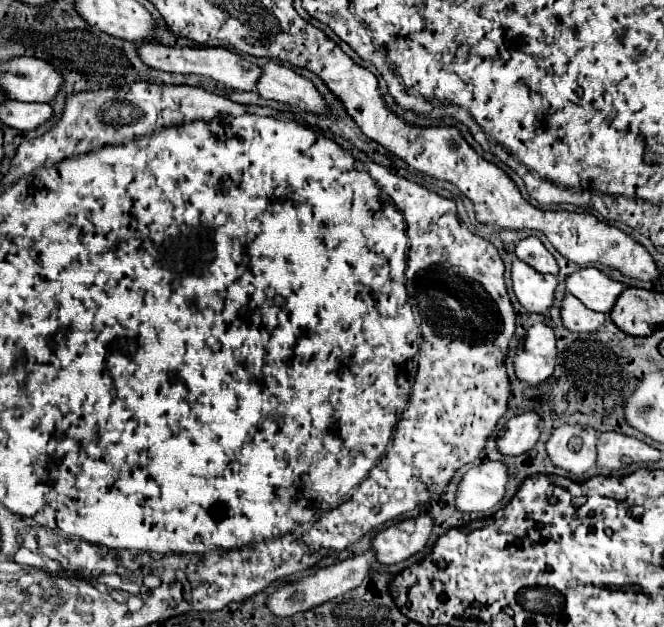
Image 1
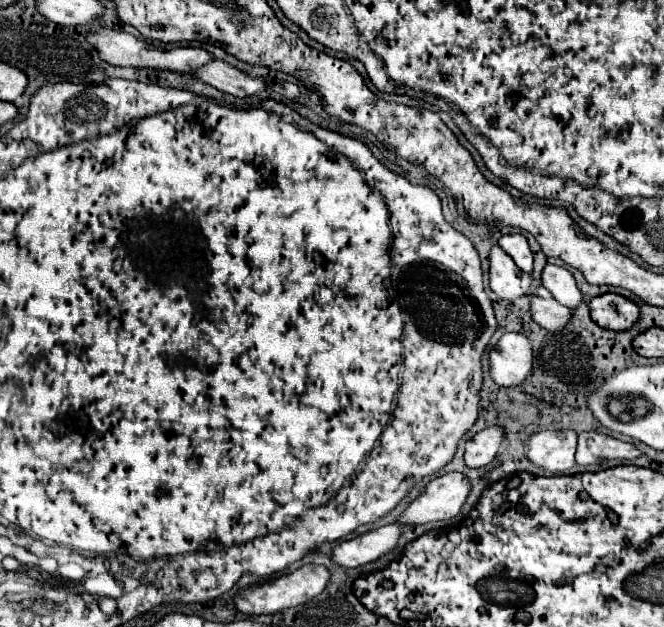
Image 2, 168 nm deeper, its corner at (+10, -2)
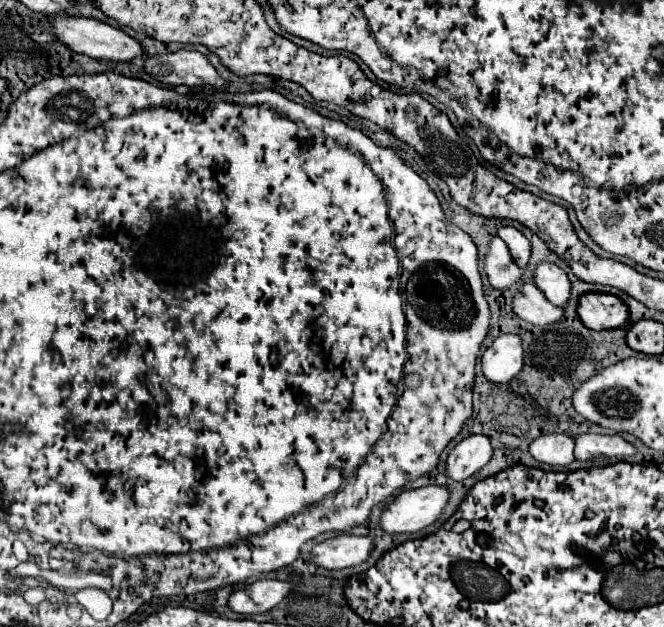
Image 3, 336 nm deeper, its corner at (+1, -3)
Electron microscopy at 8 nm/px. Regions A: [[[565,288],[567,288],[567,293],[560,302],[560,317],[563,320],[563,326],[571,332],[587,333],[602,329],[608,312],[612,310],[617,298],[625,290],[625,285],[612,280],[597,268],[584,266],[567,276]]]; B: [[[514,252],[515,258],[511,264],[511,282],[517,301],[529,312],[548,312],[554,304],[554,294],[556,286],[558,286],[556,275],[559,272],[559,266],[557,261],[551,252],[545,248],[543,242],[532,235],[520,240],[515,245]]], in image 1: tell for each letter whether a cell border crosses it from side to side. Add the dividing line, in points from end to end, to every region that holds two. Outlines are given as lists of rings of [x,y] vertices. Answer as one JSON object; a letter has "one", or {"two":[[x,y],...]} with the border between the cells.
{"A":{"two":[[567,293],[574,295],[586,307],[606,315]]},"B":{"two":[[515,257],[519,257],[541,273],[552,273],[555,275]]}}

